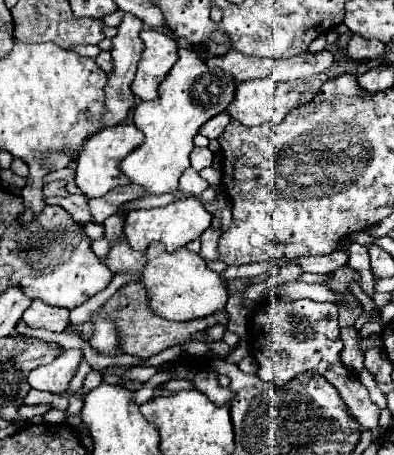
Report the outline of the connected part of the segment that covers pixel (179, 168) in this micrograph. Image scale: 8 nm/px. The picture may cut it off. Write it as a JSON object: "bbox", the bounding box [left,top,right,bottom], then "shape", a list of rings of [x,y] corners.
{"bbox":[120,48,236,194],"shape":[[[192,48],[178,50],[178,62],[160,84],[160,98],[154,102],[140,102],[134,110],[134,126],[144,132],[146,140],[120,164],[122,172],[148,190],[148,194],[166,194],[178,190],[178,178],[190,166],[192,138],[198,128],[234,100],[236,82],[220,68],[208,68]]]}

